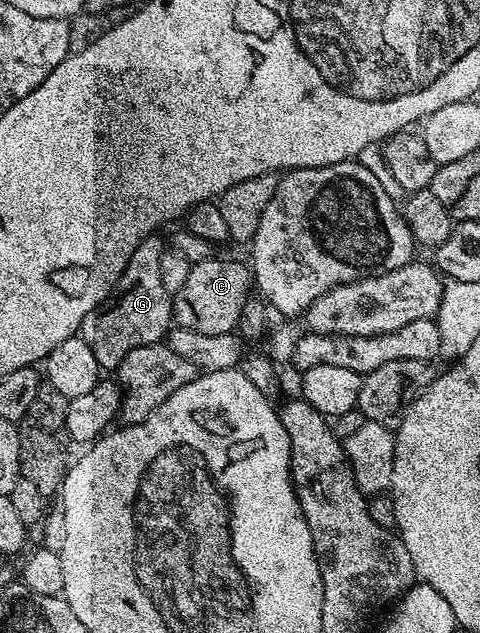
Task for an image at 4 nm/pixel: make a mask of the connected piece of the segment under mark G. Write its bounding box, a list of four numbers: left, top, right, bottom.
[80,233,173,369]

